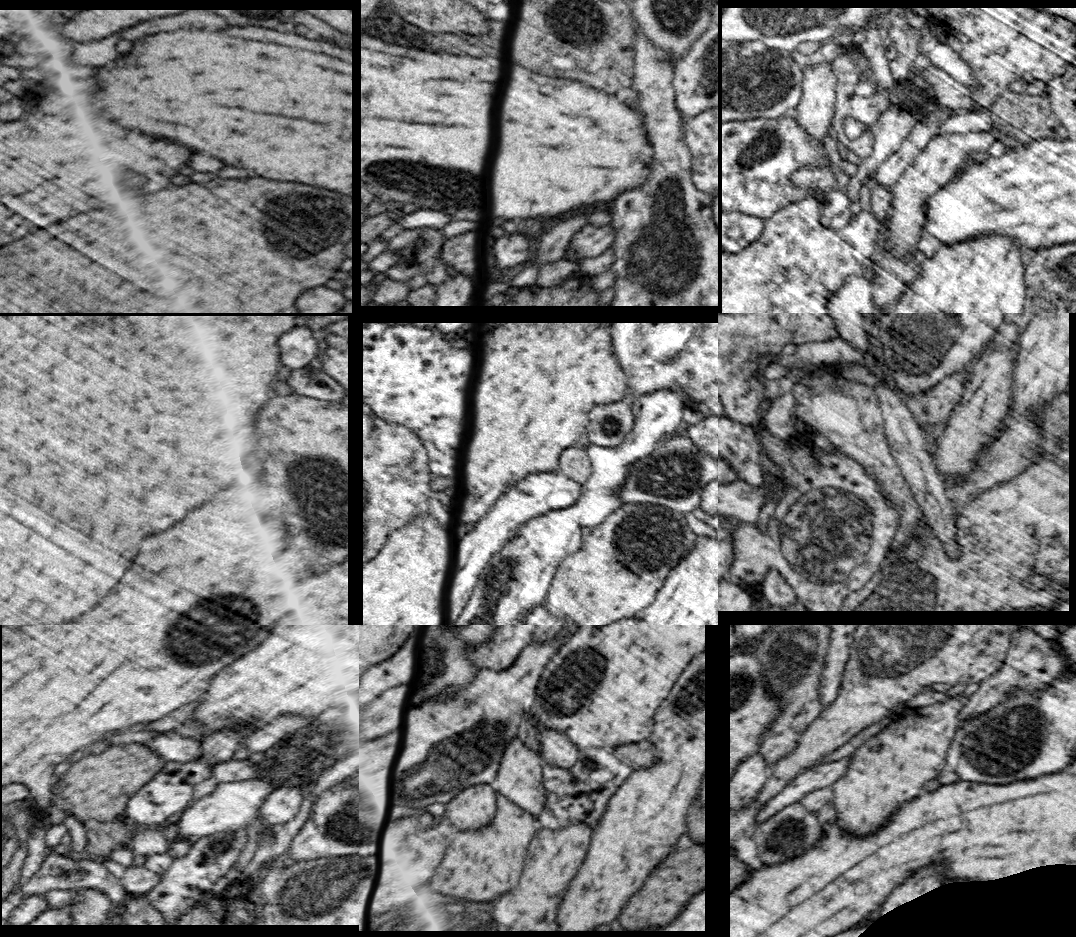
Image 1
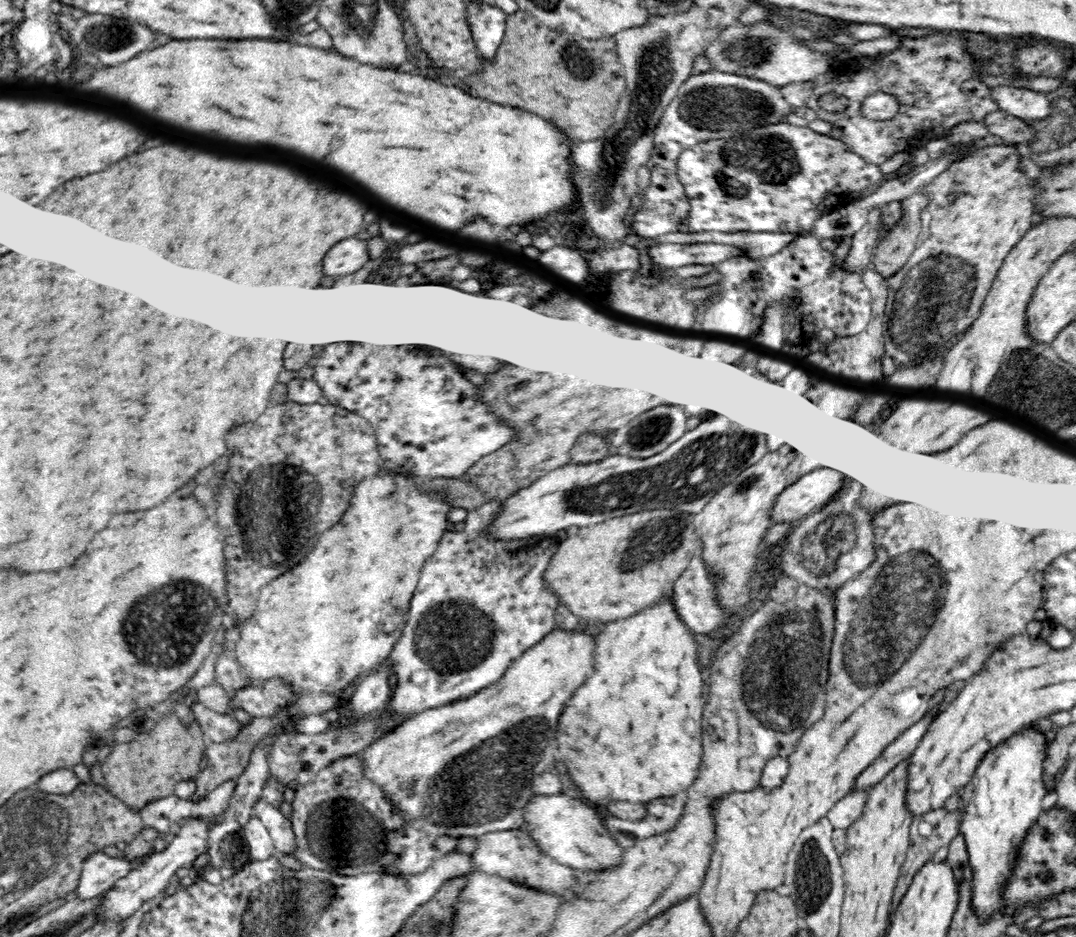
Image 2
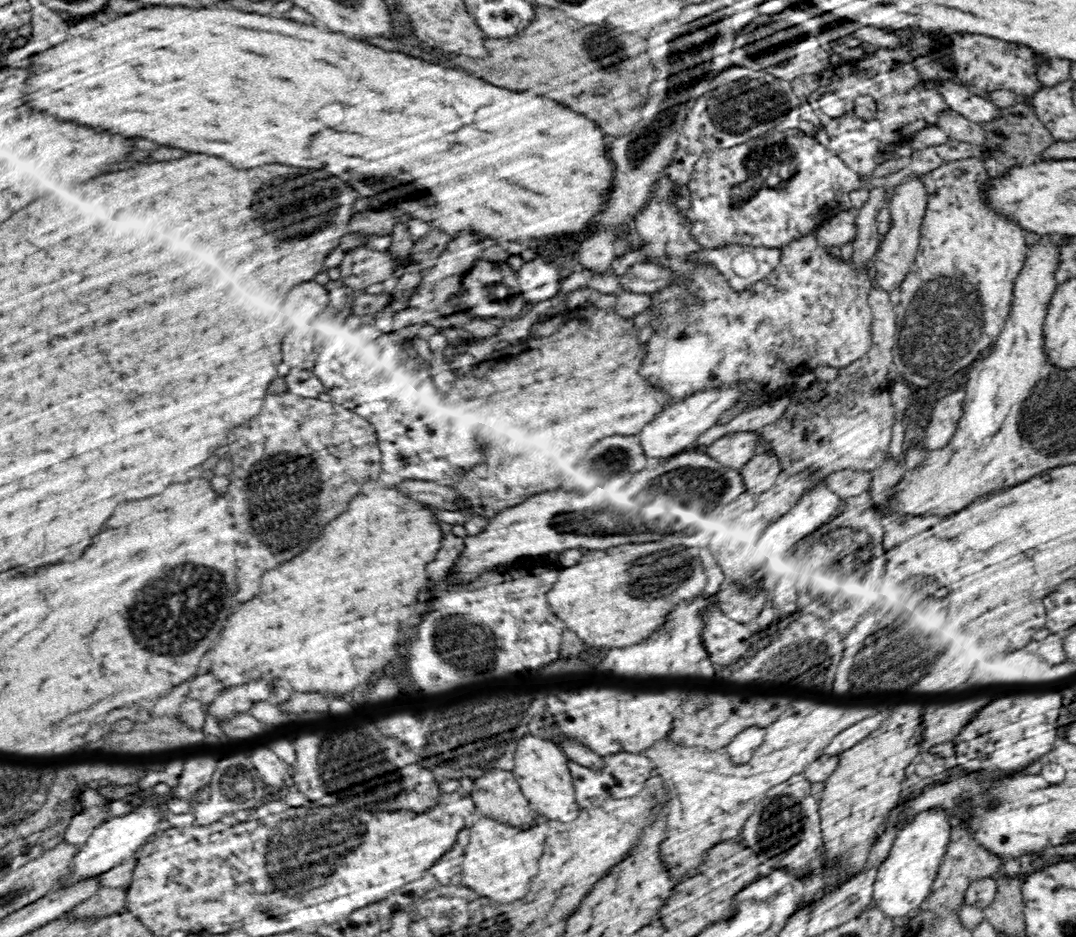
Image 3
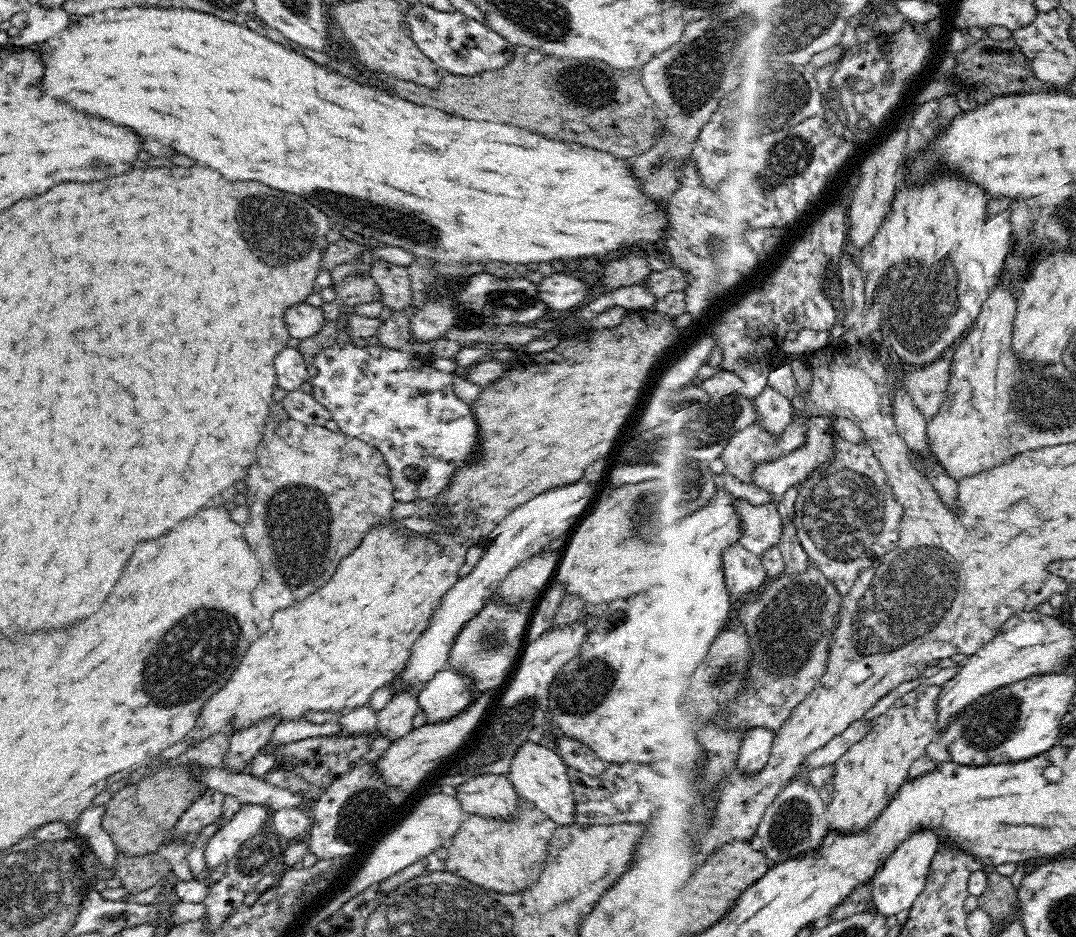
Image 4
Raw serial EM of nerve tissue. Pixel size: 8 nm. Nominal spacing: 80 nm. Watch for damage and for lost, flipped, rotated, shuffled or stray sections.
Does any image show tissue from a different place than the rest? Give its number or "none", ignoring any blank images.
none

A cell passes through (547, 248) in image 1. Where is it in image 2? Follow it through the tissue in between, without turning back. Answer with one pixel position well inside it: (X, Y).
(652, 61)

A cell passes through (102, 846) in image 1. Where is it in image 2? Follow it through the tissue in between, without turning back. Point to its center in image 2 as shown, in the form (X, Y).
(33, 852)

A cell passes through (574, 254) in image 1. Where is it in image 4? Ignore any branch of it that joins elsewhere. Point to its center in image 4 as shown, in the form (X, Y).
(659, 283)

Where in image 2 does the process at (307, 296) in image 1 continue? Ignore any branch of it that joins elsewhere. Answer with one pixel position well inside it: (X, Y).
(348, 256)

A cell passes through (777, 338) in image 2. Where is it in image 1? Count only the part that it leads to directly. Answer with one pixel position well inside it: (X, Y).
(435, 665)

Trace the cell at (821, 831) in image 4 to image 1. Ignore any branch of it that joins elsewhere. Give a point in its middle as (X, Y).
(788, 834)

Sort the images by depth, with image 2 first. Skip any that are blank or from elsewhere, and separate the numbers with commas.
2, 3, 4, 1

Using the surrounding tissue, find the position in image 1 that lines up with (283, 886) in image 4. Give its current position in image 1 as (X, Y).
(258, 871)

